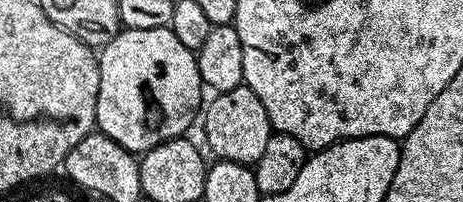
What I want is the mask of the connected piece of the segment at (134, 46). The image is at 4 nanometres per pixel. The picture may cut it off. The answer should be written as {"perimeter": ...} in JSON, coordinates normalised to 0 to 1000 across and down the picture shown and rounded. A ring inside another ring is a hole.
{"perimeter":[[[367,129],[339,144],[266,144],[212,257],[214,436],[205,629],[272,748],[307,757],[328,748],[367,688],[406,663],[413,604],[423,589],[441,505],[443,436],[430,386],[430,302],[423,257],[410,252],[369,153]]]}

